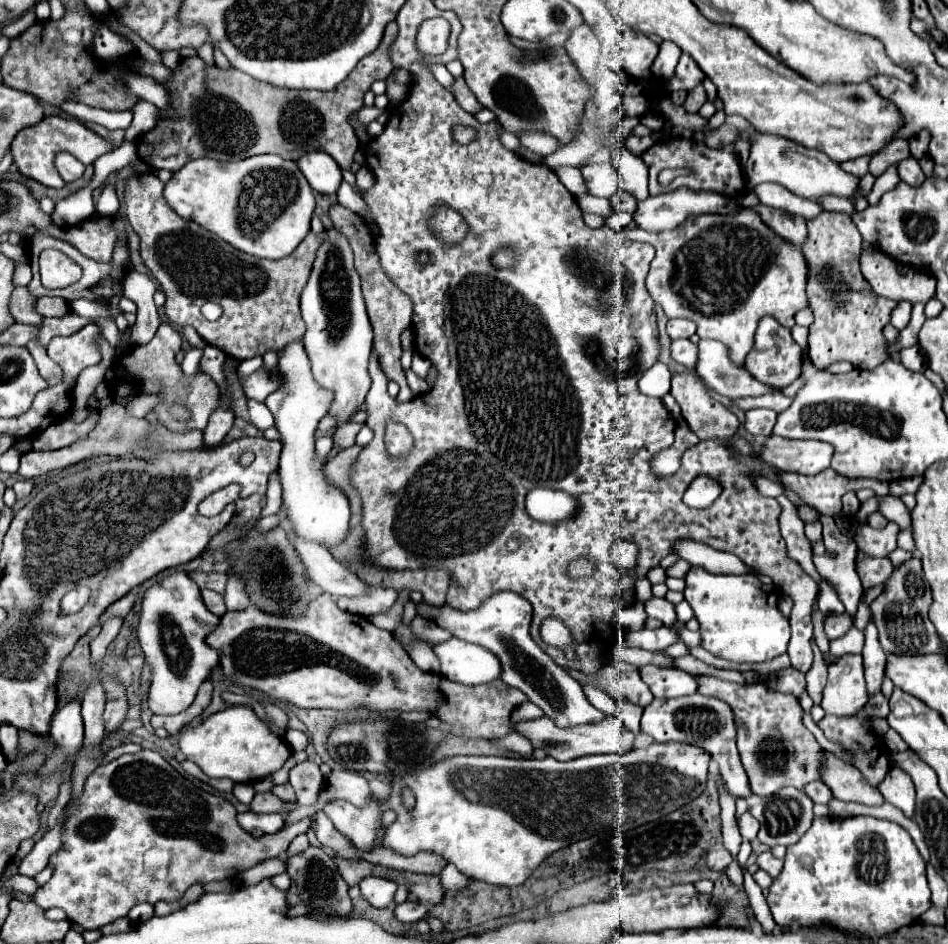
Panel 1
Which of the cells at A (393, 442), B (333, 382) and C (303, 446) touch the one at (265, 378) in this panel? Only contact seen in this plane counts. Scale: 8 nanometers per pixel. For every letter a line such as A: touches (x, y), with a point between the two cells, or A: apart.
A: apart
B: apart
C: touches (280, 386)

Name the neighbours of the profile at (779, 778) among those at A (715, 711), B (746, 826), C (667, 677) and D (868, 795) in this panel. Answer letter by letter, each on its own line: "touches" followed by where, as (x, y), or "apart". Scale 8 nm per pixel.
A: touches (735, 735)
B: apart
C: touches (696, 683)
D: touches (822, 764)

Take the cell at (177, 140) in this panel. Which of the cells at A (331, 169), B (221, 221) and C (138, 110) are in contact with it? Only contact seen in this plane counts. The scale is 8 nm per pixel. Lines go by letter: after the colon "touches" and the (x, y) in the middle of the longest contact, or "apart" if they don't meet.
A: touches (322, 152)
B: touches (234, 160)
C: touches (151, 129)

